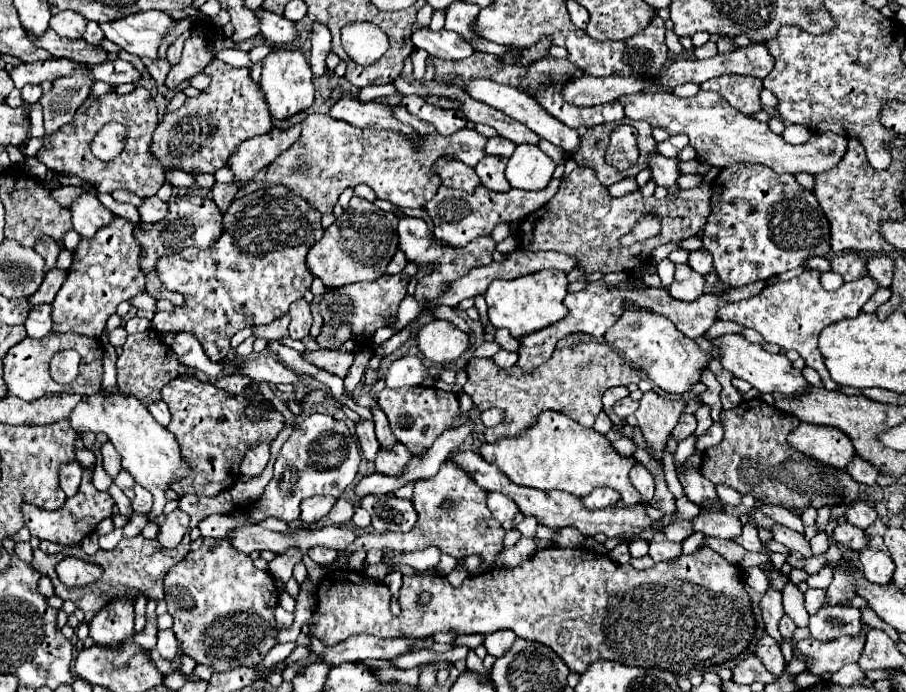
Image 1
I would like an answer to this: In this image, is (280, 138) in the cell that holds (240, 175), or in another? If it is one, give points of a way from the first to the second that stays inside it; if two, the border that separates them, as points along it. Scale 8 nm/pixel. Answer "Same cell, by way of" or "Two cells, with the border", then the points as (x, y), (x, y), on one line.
Same cell, by way of (241, 166)

